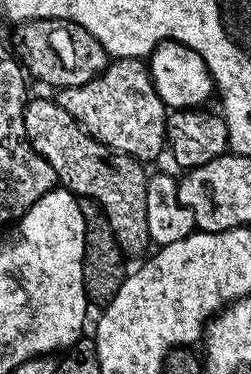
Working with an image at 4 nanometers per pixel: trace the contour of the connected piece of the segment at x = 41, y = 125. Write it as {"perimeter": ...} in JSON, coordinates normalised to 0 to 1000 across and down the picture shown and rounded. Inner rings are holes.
{"perimeter":[[[131,257],[96,286],[96,337],[112,380],[215,447],[215,468],[227,487],[251,503],[303,519],[307,529],[359,527],[406,553],[438,607],[454,618],[454,639],[470,639],[478,666],[502,682],[558,676],[574,663],[594,663],[598,647],[582,618],[582,511],[590,508],[594,465],[574,463],[578,444],[534,420],[510,420],[498,409],[458,409],[434,388],[414,388],[390,372],[375,372],[339,345],[303,332],[299,318],[239,283],[235,267],[191,259]]]}

